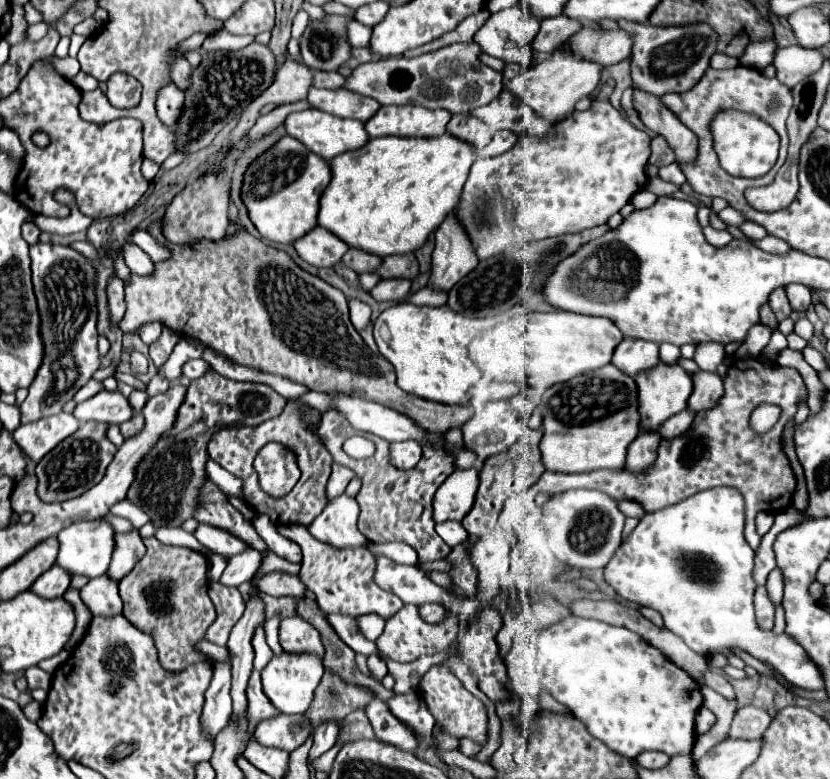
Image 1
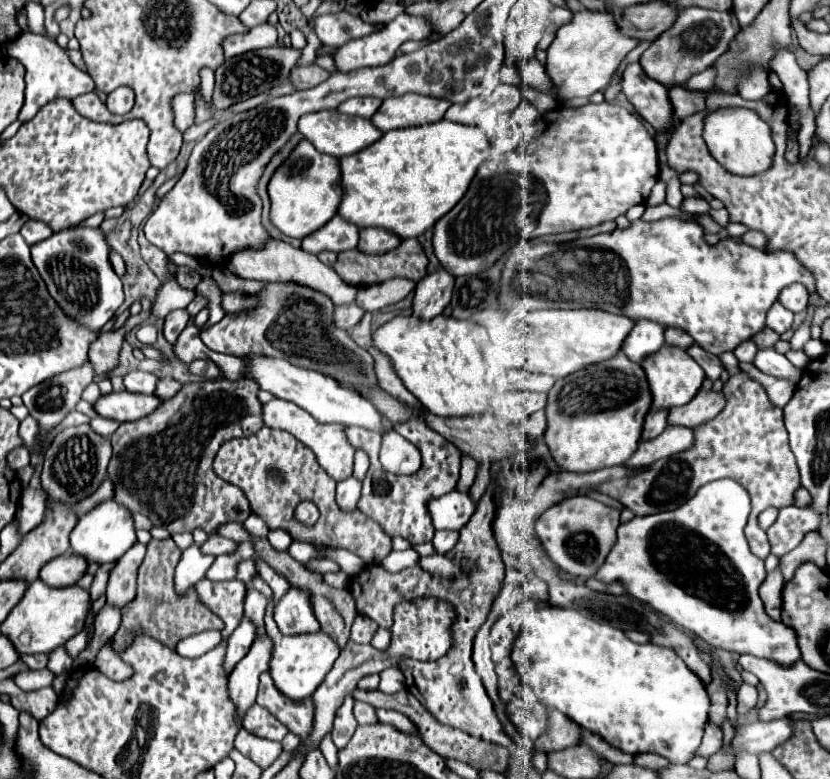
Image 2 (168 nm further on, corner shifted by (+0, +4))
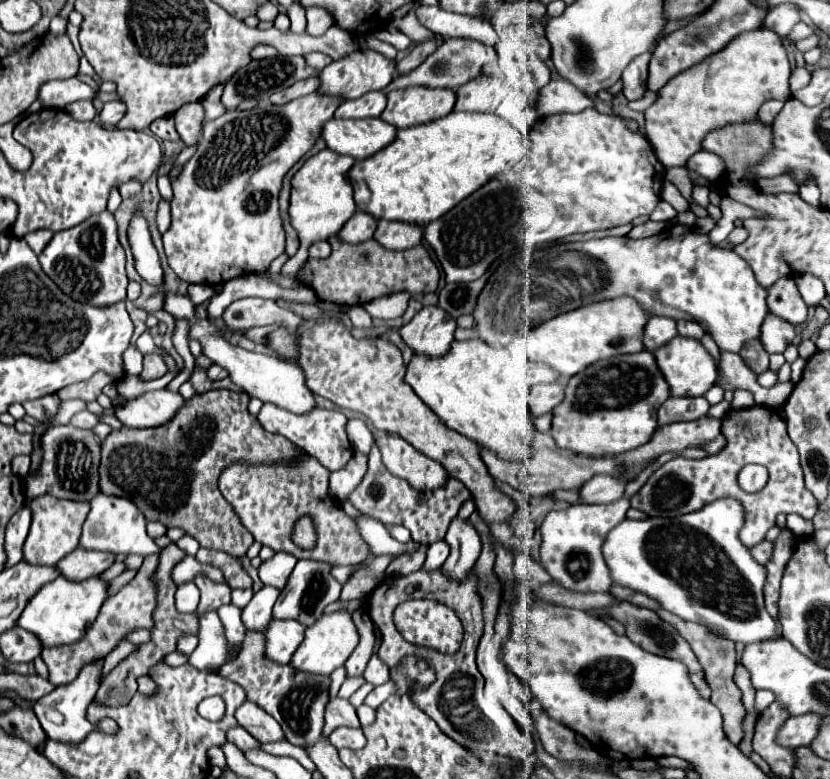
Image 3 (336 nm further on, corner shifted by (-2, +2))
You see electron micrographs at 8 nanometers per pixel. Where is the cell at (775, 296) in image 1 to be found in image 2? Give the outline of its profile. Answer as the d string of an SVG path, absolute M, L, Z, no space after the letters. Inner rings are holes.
M777 300L767 312L767 326L777 334L783 334L785 330L791 328L791 322L793 322L793 312L787 312L787 308Z

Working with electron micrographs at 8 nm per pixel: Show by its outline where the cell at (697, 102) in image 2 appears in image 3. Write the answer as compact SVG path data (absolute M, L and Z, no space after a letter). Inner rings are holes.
M763 26L755 32L737 36L733 42L727 44L727 48L711 54L703 62L691 66L687 72L673 76L657 92L659 98L645 110L645 134L657 154L657 159L666 169L685 166L687 160L703 148L701 142L711 130L723 128L727 124L751 122L753 118L757 118L759 108L767 100L781 100L781 102L789 100L791 96L789 76L791 76L791 68L789 68L789 60L781 44L781 38Z

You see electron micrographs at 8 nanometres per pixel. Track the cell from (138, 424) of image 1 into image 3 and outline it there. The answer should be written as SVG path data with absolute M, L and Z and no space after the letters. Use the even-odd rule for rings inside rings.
M211 390L187 400L189 406L173 418L173 422L153 428L153 430L133 430L121 428L113 430L101 444L101 464L99 464L99 488L103 494L123 496L137 502L139 510L147 520L157 520L167 528L179 526L189 536L193 536L201 548L213 548L227 552L231 556L245 556L253 544L253 534L241 526L237 514L223 498L217 482L221 472L237 462L249 464L291 464L297 460L297 446L285 436L269 434L259 426L259 422L247 412L249 396L245 392L233 390Z

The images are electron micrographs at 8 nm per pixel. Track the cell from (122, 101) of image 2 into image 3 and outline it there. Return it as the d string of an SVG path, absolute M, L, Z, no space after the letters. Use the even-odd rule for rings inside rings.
M107 102L103 110L99 112L103 126L115 126L125 116L125 104L123 102Z

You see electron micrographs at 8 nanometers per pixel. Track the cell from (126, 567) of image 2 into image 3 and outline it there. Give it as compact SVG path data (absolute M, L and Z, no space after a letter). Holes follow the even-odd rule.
M147 556L143 566L139 568L137 576L125 584L115 596L109 596L109 602L105 602L105 606L101 608L101 614L97 618L97 622L87 630L85 638L77 640L75 644L67 644L67 646L51 646L51 648L43 648L41 658L49 668L49 680L55 686L63 686L73 682L81 668L97 662L97 660L105 660L105 656L121 642L127 638L127 634L131 634L133 630L139 628L153 628L153 610L157 606L157 584L153 582L153 574L157 572L157 564L159 558L157 556Z

